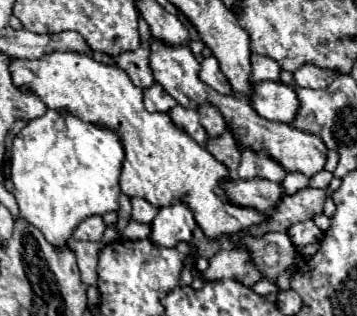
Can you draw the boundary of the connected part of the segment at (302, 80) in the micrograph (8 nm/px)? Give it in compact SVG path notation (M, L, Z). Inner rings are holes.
M306 65L306 67L300 67L296 73L294 73L294 83L298 87L310 87L310 89L322 89L330 83L330 79L334 79L338 73L334 71L322 71L314 65Z

